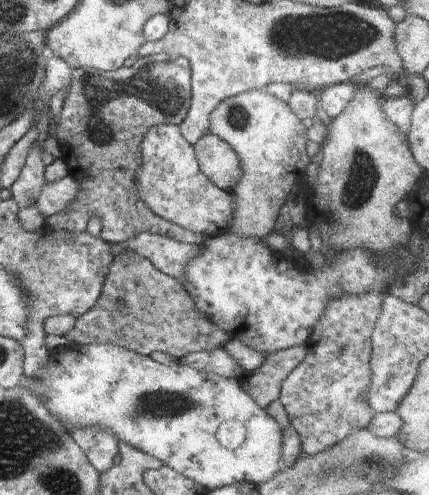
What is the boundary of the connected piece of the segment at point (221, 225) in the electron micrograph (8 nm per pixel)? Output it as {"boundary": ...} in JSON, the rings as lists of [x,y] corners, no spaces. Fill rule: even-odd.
{"boundary":[[[156,125],[145,134],[135,187],[155,215],[190,232],[222,232],[234,214],[232,192],[218,188],[200,170],[195,150],[182,136],[179,125]]]}

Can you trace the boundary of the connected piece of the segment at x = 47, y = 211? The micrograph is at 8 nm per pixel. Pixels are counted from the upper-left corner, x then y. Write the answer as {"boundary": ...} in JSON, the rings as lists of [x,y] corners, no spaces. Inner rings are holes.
{"boundary":[[[70,174],[53,183],[46,183],[37,198],[36,208],[45,220],[69,210],[69,205],[81,189],[80,183]]]}

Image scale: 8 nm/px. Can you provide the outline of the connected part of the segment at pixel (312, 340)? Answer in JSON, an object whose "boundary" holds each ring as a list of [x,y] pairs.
{"boundary":[[[370,291],[358,295],[342,295],[330,299],[323,317],[318,321],[313,333],[305,342],[307,350],[304,360],[286,377],[281,384],[279,401],[289,416],[291,427],[298,433],[301,450],[314,456],[338,444],[358,429],[368,428],[374,409],[366,402],[366,392],[370,388],[371,334],[381,313],[382,293]]]}

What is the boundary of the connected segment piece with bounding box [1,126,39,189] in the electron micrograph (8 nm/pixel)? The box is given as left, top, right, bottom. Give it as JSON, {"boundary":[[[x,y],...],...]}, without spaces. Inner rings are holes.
{"boundary":[[[34,126],[34,129],[30,129],[28,133],[12,146],[10,152],[7,152],[1,166],[2,188],[9,189],[18,180],[25,158],[37,142],[38,133],[38,129]]]}

